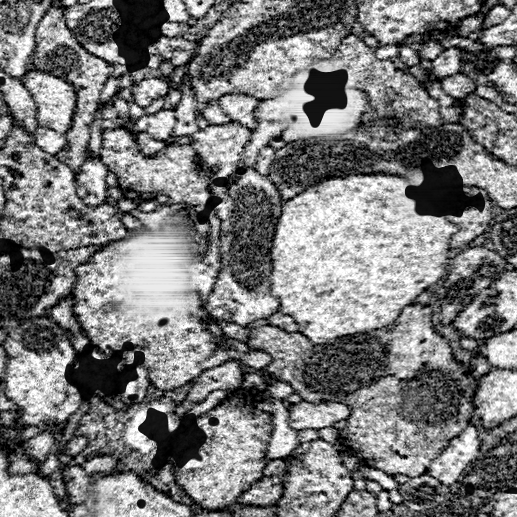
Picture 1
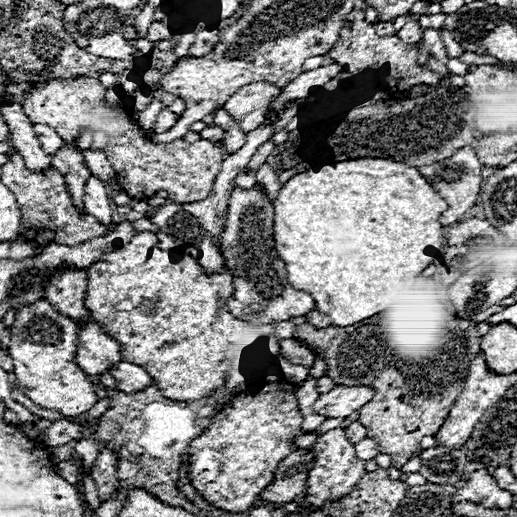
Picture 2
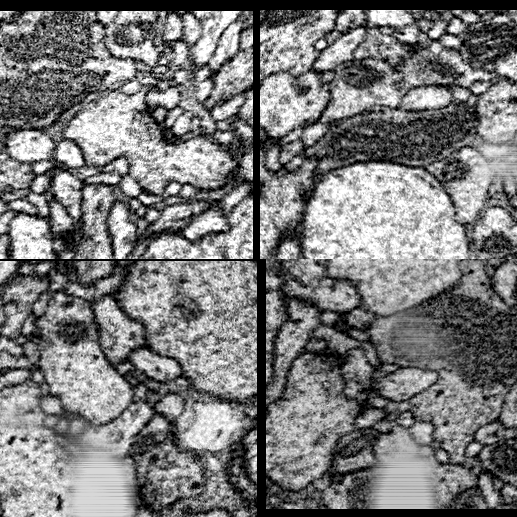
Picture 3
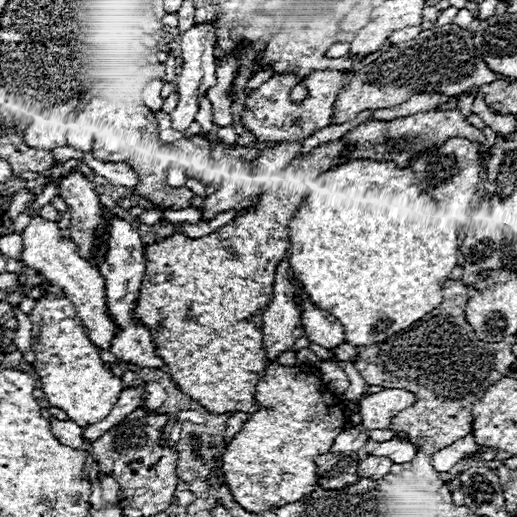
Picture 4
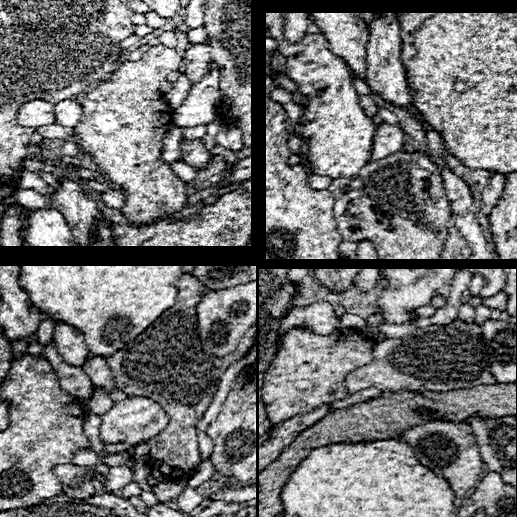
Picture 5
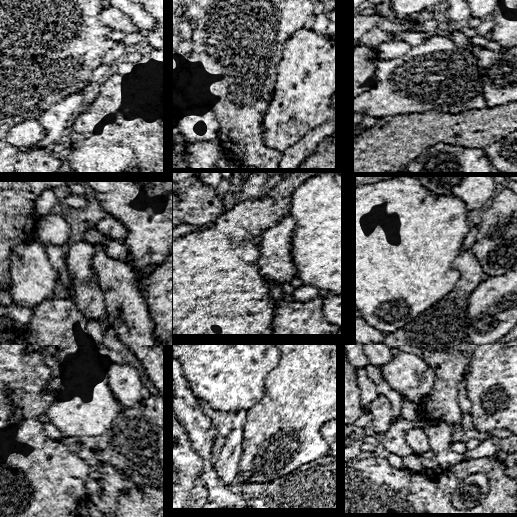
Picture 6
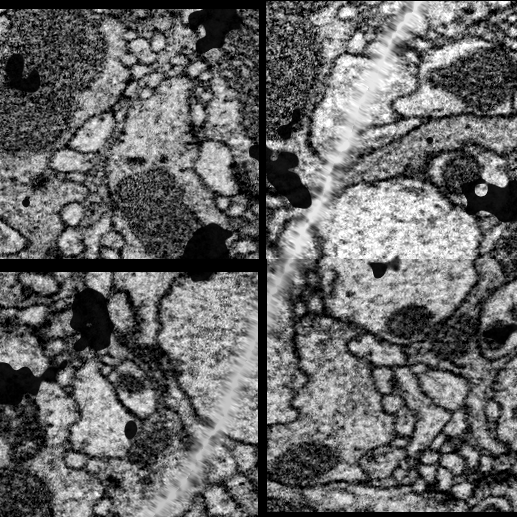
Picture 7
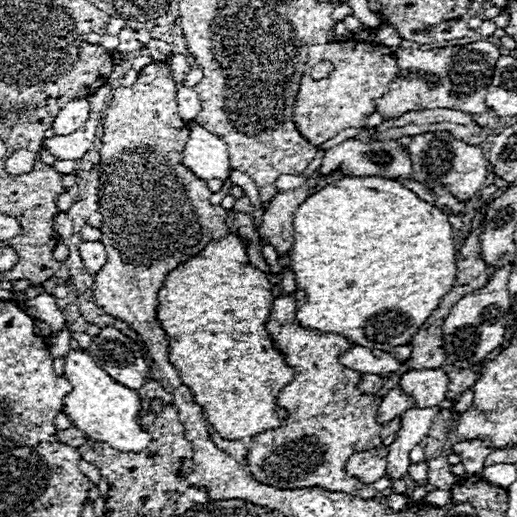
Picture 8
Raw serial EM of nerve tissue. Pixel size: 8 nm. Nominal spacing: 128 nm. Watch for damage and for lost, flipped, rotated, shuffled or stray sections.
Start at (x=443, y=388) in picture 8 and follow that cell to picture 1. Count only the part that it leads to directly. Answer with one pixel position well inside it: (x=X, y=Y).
(x=307, y=416)

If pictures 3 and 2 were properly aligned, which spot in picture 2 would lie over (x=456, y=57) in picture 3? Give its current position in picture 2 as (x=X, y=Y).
(x=446, y=43)

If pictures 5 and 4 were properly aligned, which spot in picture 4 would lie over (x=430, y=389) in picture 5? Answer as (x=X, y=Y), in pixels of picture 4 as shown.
(x=425, y=96)

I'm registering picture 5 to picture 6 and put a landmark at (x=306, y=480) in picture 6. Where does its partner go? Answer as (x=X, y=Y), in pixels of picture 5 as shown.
(x=50, y=514)

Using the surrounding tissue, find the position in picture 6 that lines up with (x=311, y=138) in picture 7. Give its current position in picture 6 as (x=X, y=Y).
(x=280, y=120)

